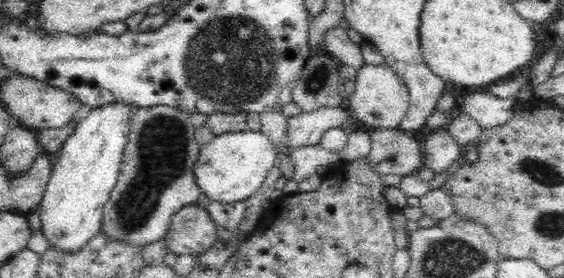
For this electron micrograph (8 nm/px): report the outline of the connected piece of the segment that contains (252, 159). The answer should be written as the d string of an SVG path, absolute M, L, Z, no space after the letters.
M263 131L223 133L200 148L194 168L195 181L209 200L235 202L247 199L263 186L269 170L276 166L277 158L274 144Z

